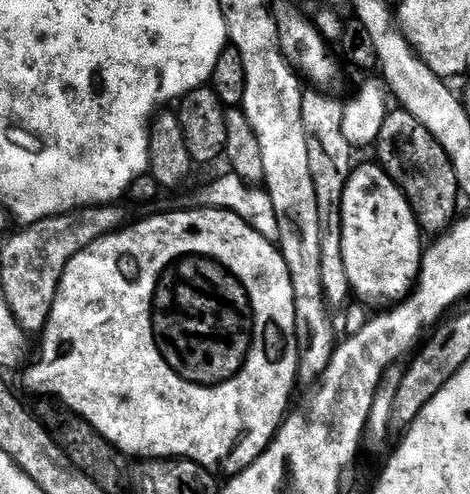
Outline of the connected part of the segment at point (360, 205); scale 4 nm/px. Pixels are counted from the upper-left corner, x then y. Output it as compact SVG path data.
M379 164L357 165L346 184L342 200L342 260L346 260L346 276L353 291L357 295L365 294L368 298L403 299L416 286L420 276L420 237L420 223L416 221L416 213L407 195L400 189L397 179Z

